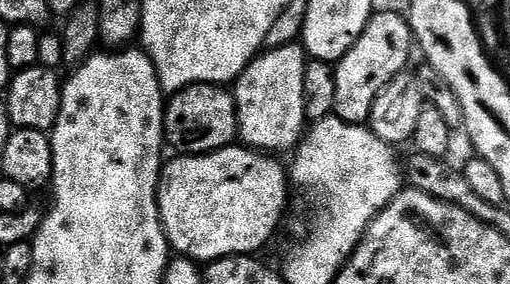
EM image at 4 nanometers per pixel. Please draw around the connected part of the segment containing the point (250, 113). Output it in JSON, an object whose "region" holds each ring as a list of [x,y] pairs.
{"region":[[[298,42],[264,50],[251,60],[233,84],[239,111],[238,138],[246,146],[264,153],[294,152],[309,120],[305,113],[305,69],[309,56]]]}

